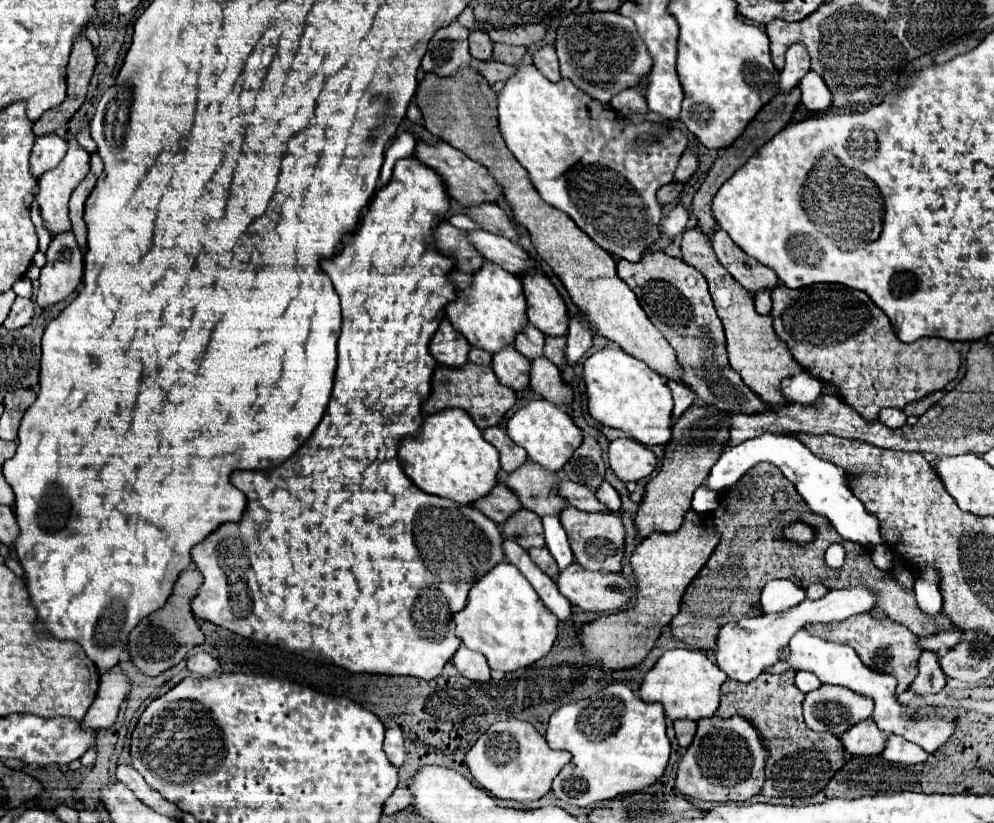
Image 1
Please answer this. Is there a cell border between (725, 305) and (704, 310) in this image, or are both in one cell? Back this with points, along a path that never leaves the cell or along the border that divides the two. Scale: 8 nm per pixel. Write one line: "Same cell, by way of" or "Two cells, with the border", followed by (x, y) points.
Two cells, with the border (681, 258), (686, 264), (699, 270), (706, 279), (714, 308), (723, 324), (730, 366), (732, 370), (735, 370), (742, 377), (744, 383)

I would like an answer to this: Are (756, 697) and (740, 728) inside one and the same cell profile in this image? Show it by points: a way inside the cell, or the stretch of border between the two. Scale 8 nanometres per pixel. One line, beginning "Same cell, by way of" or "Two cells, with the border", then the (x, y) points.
Two cells, with the border (716, 715), (722, 718), (740, 715), (742, 718), (749, 720), (758, 731), (767, 752), (765, 784), (761, 793)

